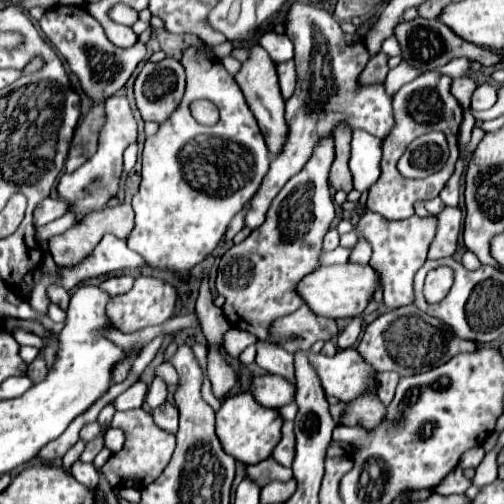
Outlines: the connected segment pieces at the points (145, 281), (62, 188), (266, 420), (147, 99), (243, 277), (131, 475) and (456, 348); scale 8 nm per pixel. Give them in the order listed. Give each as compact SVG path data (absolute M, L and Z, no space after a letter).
M139 276L135 280L135 286L127 294L111 298L111 302L107 306L107 314L117 324L117 328L121 326L123 332L135 332L135 330L141 330L147 326L157 326L157 324L163 324L165 320L169 320L173 314L175 296L177 296L177 292L169 282L165 282L161 278Z
M111 96L105 102L107 108L107 124L99 136L99 148L95 156L91 156L81 168L75 172L65 172L57 184L57 194L63 202L67 202L67 212L75 214L75 222L81 222L91 212L105 208L119 192L119 180L123 172L123 152L125 148L137 140L137 122L133 118L131 106L125 96Z
M243 392L243 394L233 394L229 396L219 412L215 414L217 416L217 436L225 448L227 454L231 454L235 460L251 466L251 464L257 464L265 458L271 456L273 448L277 446L277 442L281 442L281 426L283 426L283 418L279 414L279 410L275 408L267 408L267 406L261 406L251 392Z
M165 58L157 64L147 62L135 80L135 104L145 122L163 124L173 114L173 110L177 110L183 94L185 94L185 70L181 62L173 58Z
M333 136L319 140L319 146L315 148L303 170L289 178L289 182L271 202L265 222L255 228L249 238L231 246L221 256L215 286L217 292L225 296L223 312L235 328L247 330L259 340L265 340L265 334L269 334L269 326L277 318L289 316L305 304L297 294L297 282L317 270L319 258L323 254L323 236L327 234L335 218L335 204L331 200L327 184L333 156Z
M135 408L127 412L115 412L111 426L123 428L125 430L125 446L123 450L115 452L107 464L103 466L103 474L107 476L111 486L121 486L121 488L137 488L143 490L149 486L153 480L161 476L161 472L167 468L173 450L175 450L175 436L165 434L159 430L151 418L151 412L145 408Z
M409 304L373 320L365 328L357 350L363 358L367 358L369 364L373 364L377 372L391 370L399 376L413 376L437 368L461 352L475 352L477 344L453 336L453 332L449 332L449 328L439 318L433 318Z

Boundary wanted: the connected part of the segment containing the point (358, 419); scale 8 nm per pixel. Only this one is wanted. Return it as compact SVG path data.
M363 396L347 404L347 414L343 418L343 424L371 430L373 426L379 426L383 420L385 420L385 406L379 402L379 398Z

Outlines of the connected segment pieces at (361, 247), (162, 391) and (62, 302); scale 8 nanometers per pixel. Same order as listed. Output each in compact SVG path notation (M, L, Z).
M361 238L359 244L351 252L351 260L359 262L359 264L367 264L369 258L371 258L371 246L369 246L369 242L365 242L365 238Z
M155 377L149 386L149 391L146 395L145 401L153 410L166 401L167 395L167 385L161 378Z
M53 284L53 286L49 286L49 290L47 290L47 296L49 296L49 300L51 300L51 302L59 304L63 310L67 308L67 302L69 302L69 292L67 292L65 288L61 288L59 284Z

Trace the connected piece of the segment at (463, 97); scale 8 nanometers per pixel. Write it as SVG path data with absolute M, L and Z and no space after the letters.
M463 76L463 78L455 78L453 84L451 84L451 94L457 98L457 102L463 106L463 108L469 108L469 100L471 100L471 94L473 90L477 88L477 84L469 78L469 76Z

